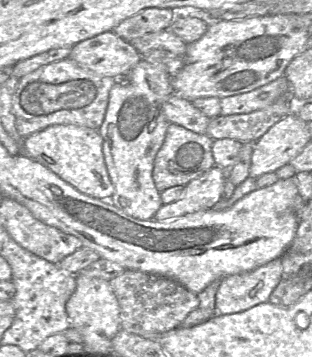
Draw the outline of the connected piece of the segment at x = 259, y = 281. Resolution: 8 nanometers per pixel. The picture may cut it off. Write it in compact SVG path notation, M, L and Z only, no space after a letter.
M277 258L252 271L220 280L216 293L216 314L243 312L269 302L282 276L282 261Z

